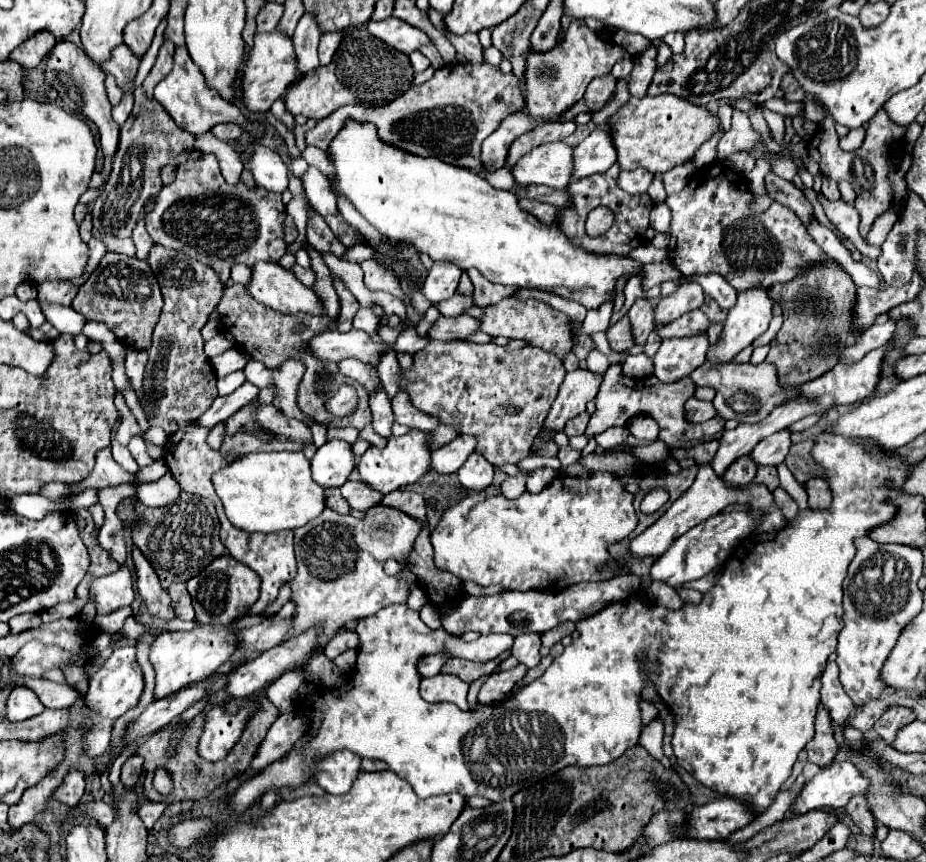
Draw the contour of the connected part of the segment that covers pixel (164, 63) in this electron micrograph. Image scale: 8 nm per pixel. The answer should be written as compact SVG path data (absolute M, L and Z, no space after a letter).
M165 41L165 43L161 45L159 55L157 55L157 61L155 61L155 65L153 65L149 77L147 77L145 83L143 83L143 87L145 87L145 91L147 91L149 97L153 97L155 85L157 85L161 79L165 79L165 77L169 75L171 67L173 67L173 51L175 51L173 41Z

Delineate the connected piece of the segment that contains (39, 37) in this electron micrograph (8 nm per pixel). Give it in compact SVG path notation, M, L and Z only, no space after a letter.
M35 33L33 37L29 37L27 41L23 41L11 53L11 59L17 61L19 65L27 67L27 69L33 69L53 49L55 43L57 43L57 39L53 37L53 33Z

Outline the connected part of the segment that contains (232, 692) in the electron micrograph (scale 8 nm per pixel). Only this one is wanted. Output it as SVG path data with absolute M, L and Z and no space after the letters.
M309 629L307 633L301 633L295 639L275 645L261 657L241 665L241 669L237 669L233 677L229 677L229 685L225 685L227 699L245 699L251 693L259 691L261 687L265 687L275 677L279 677L285 669L289 669L289 665L303 661L305 653L313 649L317 635L319 629Z

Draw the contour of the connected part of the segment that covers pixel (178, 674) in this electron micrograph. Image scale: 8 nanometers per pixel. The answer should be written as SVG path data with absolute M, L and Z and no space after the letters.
M199 625L193 631L177 631L159 635L149 653L149 663L155 671L153 699L165 699L189 685L193 681L203 681L221 663L225 663L237 651L237 633L231 633L225 625Z

